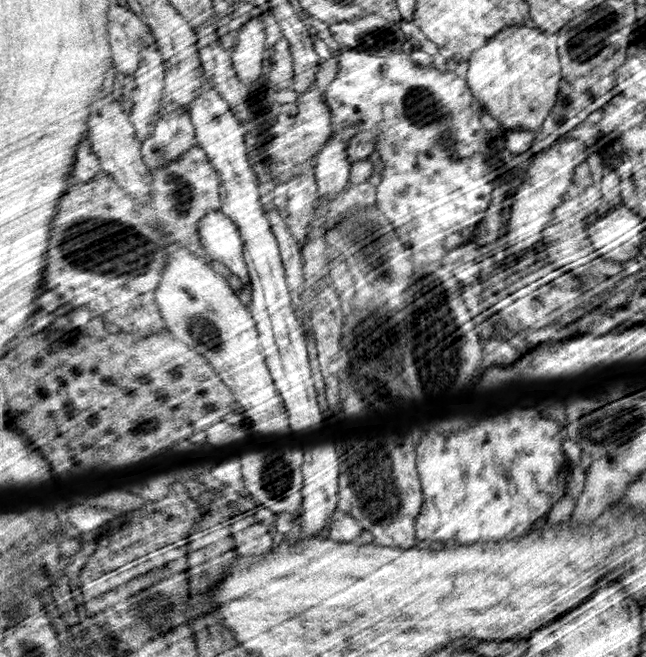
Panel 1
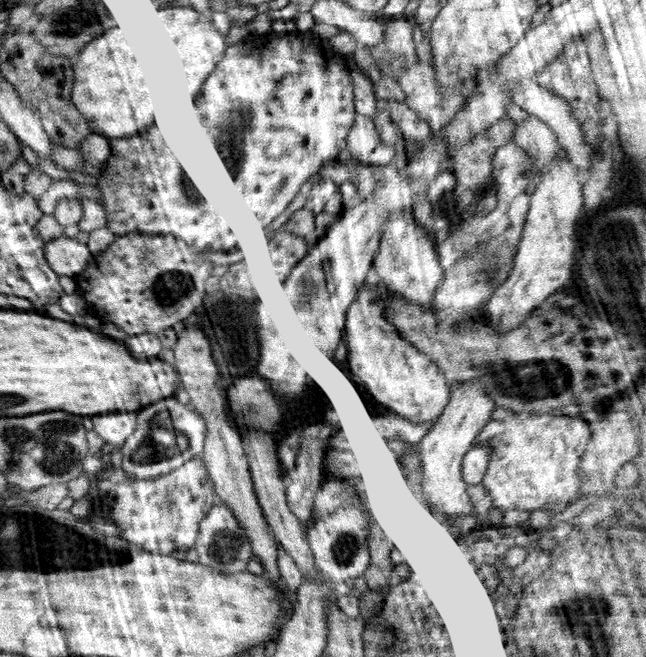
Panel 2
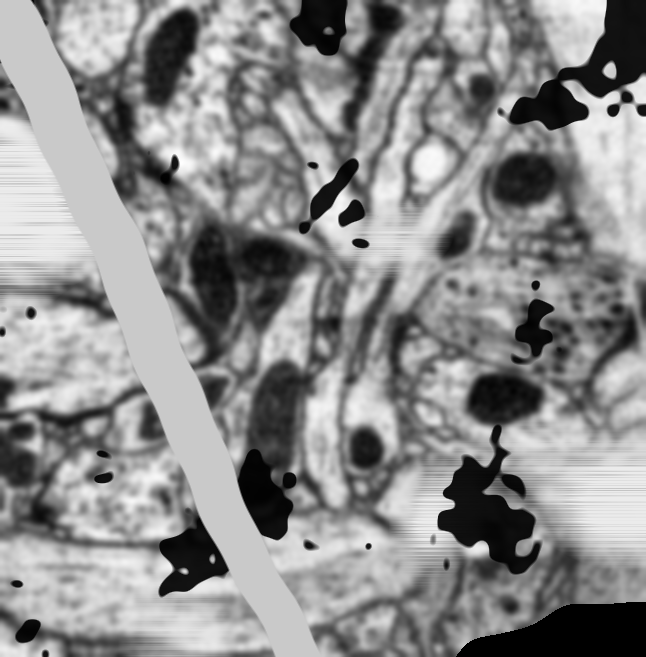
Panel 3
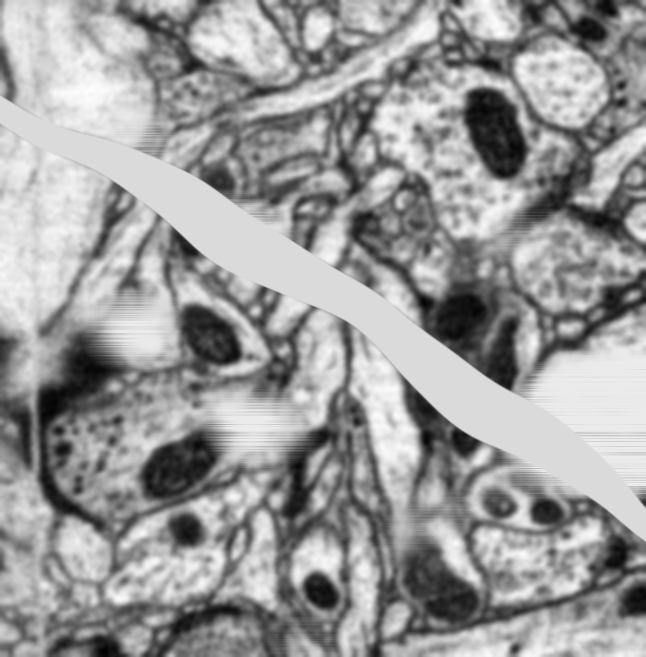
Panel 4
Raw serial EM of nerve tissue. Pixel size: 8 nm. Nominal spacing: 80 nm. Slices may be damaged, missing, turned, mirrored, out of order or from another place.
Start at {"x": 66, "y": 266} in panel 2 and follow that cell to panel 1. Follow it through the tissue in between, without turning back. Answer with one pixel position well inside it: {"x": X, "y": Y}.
{"x": 617, "y": 238}

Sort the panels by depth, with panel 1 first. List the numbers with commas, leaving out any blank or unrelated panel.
1, 3, 4, 2

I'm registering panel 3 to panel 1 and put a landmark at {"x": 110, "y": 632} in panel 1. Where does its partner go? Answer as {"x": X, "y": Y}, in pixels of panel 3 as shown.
{"x": 532, "y": 594}

